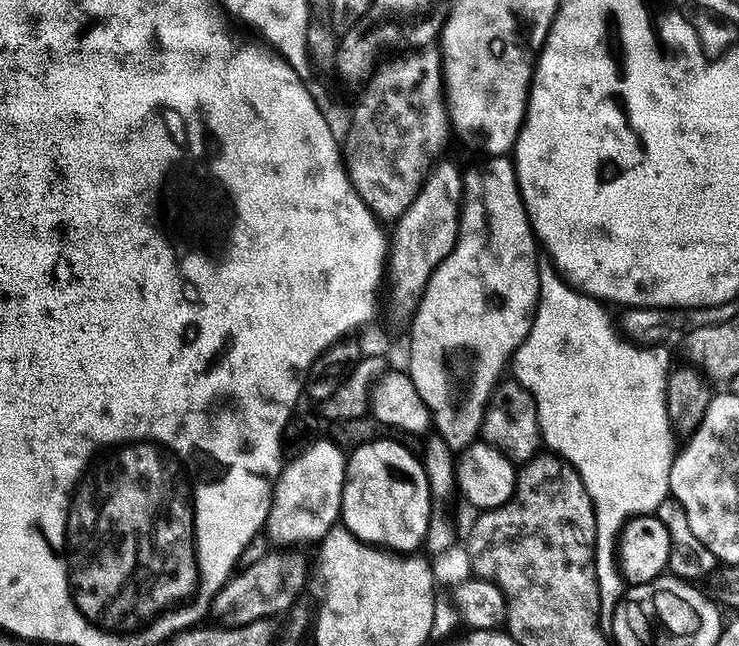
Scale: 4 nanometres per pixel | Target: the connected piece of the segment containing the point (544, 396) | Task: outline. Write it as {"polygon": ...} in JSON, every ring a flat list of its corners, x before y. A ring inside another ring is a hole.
{"polygon":[[550,262,540,265,540,297,536,303,536,313,532,316,532,325,526,334,526,338,518,346,516,355,510,361,510,372,516,383,521,384,525,390,531,392,536,403,536,413,540,423,540,438,543,445,553,453,563,457,573,470,580,475,586,490,592,499,592,505,596,511,596,547,604,550,611,549,615,545,620,529,625,521,641,514,655,513,657,506,662,501,669,499,668,483,670,482,670,470,672,469,672,457,674,455,674,437,672,428,668,425,666,414,666,402,668,401,666,389,668,386,668,374,670,365,656,353,657,349,652,346,637,346,621,338,614,327,614,322,608,318,608,312,603,303,594,296,587,296,584,292,578,292]]}

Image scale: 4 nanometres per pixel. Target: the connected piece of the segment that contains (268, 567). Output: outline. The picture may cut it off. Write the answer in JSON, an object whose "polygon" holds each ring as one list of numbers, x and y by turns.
{"polygon":[[269,550,260,562,239,571,232,579,228,580,222,586,222,590,218,590,218,594,212,600,212,607,210,609,210,616,217,625,225,628,237,628,238,626,246,626,255,620,267,620,269,618,276,618,279,612,287,610,291,604,292,599,296,595,301,595,305,589,310,575,309,561,304,561,299,556,299,551,296,550]]}

